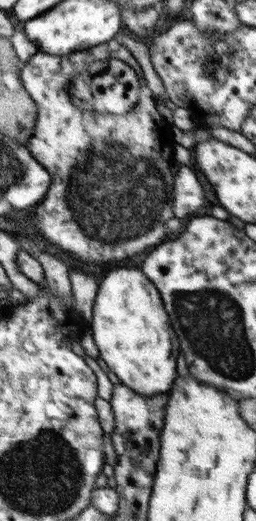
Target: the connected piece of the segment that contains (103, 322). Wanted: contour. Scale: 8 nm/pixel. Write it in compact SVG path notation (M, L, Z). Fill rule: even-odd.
M129 265L129 269L115 269L108 273L105 279L101 279L93 305L92 318L89 320L93 339L99 351L96 356L105 361L122 385L127 385L141 397L151 398L161 393L169 393L173 381L178 377L175 361L179 357L179 340L175 329L171 327L169 315L163 307L163 300L157 287L145 277L143 271Z

